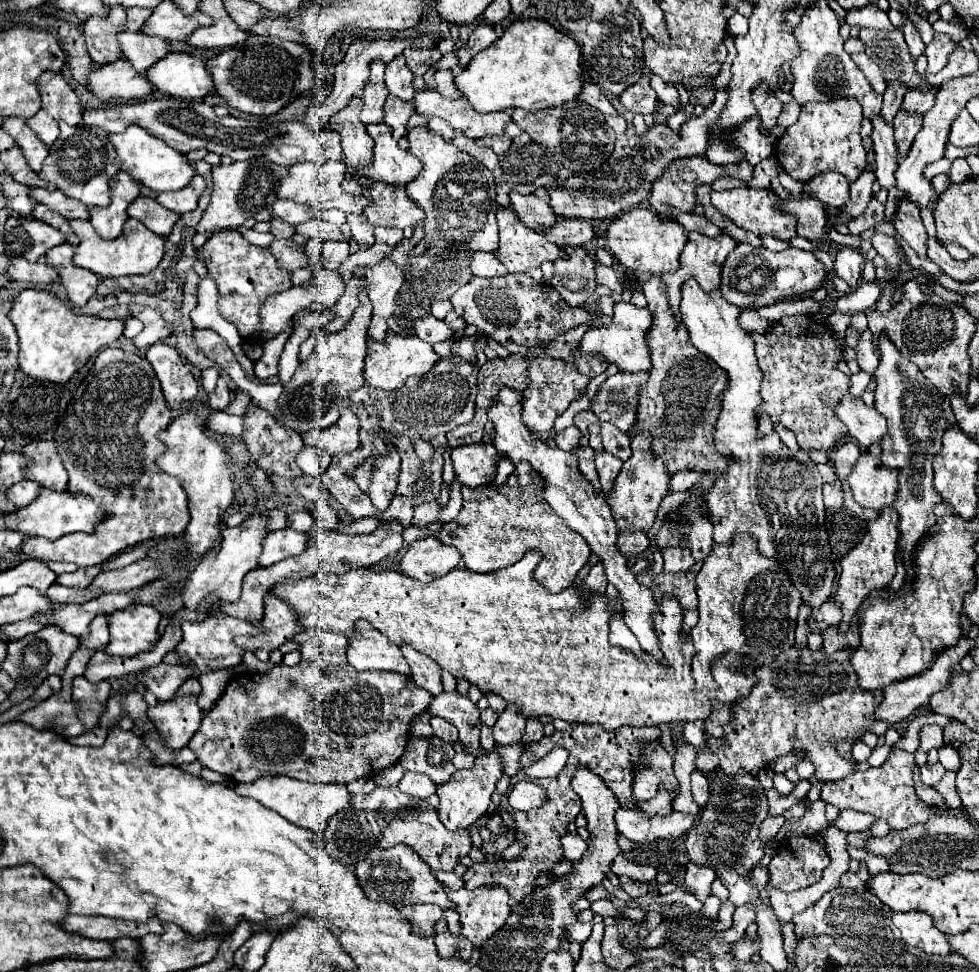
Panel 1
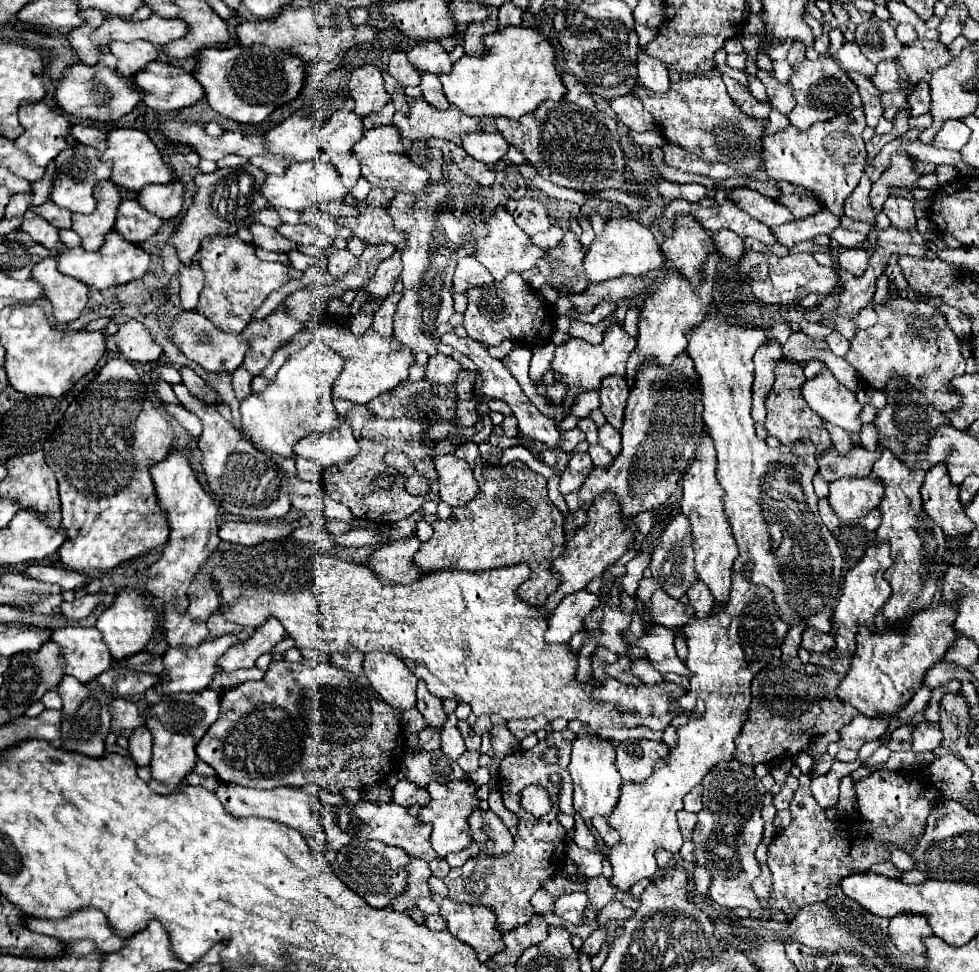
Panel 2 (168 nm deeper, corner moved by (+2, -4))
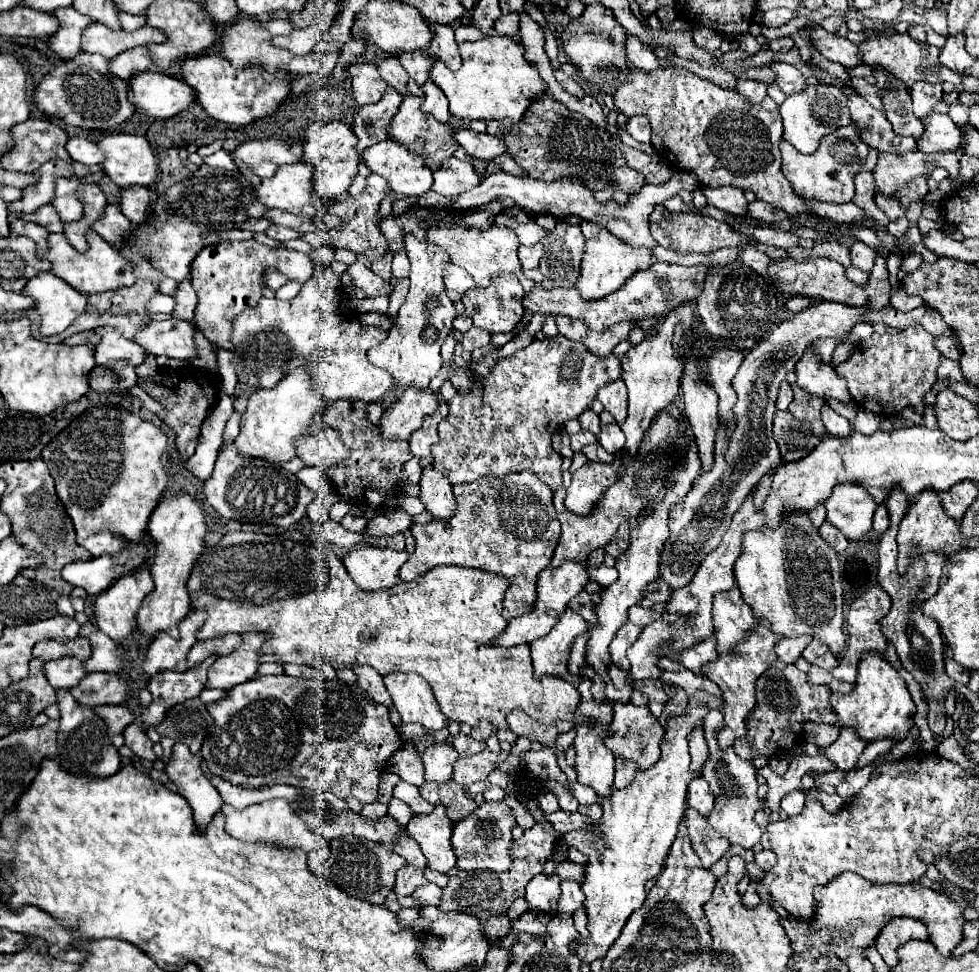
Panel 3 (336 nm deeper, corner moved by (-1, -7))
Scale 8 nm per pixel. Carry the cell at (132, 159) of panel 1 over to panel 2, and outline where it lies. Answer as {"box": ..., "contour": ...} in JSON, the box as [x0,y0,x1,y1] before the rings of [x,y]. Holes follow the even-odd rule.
{"box":[102,128,172,192],"contour":[[[116,128],[108,134],[106,142],[108,144],[106,144],[106,152],[102,154],[102,160],[114,160],[114,170],[110,180],[116,186],[140,192],[148,184],[168,184],[172,180],[170,166],[162,160],[160,150],[148,138],[146,132],[134,130],[134,128]]]}

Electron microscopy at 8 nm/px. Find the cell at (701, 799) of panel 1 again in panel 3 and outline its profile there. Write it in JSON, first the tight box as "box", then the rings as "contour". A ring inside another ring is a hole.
{"box":[687,777,713,815],"contour":[[[697,777],[689,783],[689,797],[687,797],[687,805],[691,809],[697,809],[701,815],[709,815],[713,811],[713,793],[709,789],[709,783],[705,781],[705,777]]]}

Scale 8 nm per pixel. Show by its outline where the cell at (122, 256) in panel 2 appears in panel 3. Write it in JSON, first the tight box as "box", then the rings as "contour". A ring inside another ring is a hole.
{"box":[43,231,135,295],"contour":[[[87,231],[87,243],[89,243],[87,253],[75,251],[67,243],[63,233],[51,233],[47,243],[49,243],[49,249],[43,255],[43,259],[47,259],[51,263],[51,273],[57,275],[59,279],[63,279],[67,285],[77,289],[79,293],[93,295],[93,293],[103,293],[103,291],[111,291],[111,289],[129,287],[129,285],[135,283],[131,261],[121,257],[121,253],[115,247],[111,247],[105,239],[101,239],[95,231]]]}

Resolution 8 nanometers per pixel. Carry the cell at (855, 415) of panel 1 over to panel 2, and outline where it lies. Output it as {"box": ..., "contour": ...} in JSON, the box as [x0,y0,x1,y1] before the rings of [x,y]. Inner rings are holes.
{"box":[802,372,864,436],"contour":[[[824,372],[812,380],[806,380],[802,386],[802,396],[808,406],[826,422],[840,426],[852,436],[860,434],[864,426],[860,420],[862,404],[856,400],[854,392],[850,392],[832,376],[832,372]]]}

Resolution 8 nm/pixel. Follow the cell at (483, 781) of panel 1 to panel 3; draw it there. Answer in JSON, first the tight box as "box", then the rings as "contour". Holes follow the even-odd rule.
{"box":[405,805,453,873],"contour":[[[435,805],[429,815],[413,815],[405,825],[407,833],[419,843],[423,855],[427,857],[427,869],[447,873],[453,869],[453,849],[449,849],[449,837],[453,823],[445,817],[445,807]]]}

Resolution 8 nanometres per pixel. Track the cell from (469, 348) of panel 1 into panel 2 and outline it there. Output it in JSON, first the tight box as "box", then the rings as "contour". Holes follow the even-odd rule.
{"box":[426,354,462,384],"contour":[[[436,354],[428,360],[426,378],[436,384],[454,384],[460,372],[462,372],[462,366],[452,356]]]}

